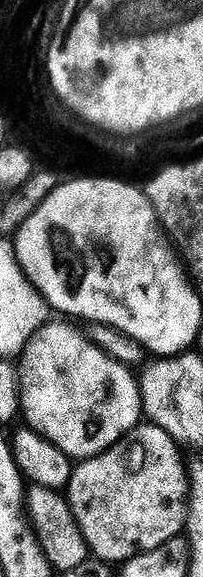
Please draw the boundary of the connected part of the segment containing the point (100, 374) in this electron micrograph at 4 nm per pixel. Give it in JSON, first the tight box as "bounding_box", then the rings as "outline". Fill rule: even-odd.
{"bounding_box":[17,321,144,461],"outline":[[[47,321],[42,324],[29,338],[24,350],[20,355],[22,364],[17,364],[17,376],[20,380],[20,400],[21,414],[28,422],[29,430],[37,431],[48,441],[52,441],[52,445],[56,445],[64,454],[69,455],[71,460],[81,461],[83,459],[91,459],[93,455],[99,455],[101,451],[107,451],[113,443],[118,443],[127,435],[129,431],[134,430],[139,426],[140,420],[143,418],[144,412],[142,409],[142,392],[140,390],[139,380],[136,375],[133,375],[131,368],[121,363],[121,361],[112,358],[108,352],[104,352],[93,342],[89,334],[81,335],[76,328],[73,327],[73,322],[62,321],[66,323],[54,323],[55,321]]]}

